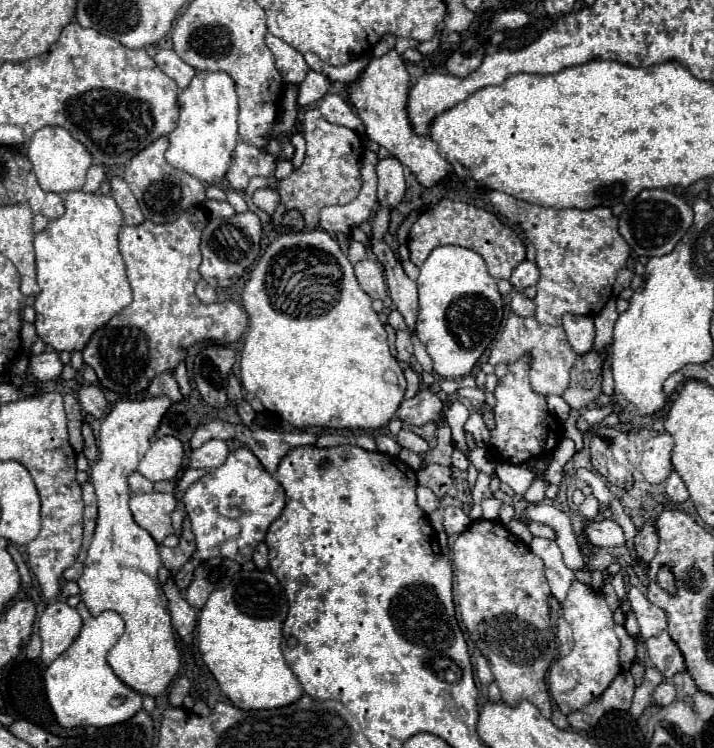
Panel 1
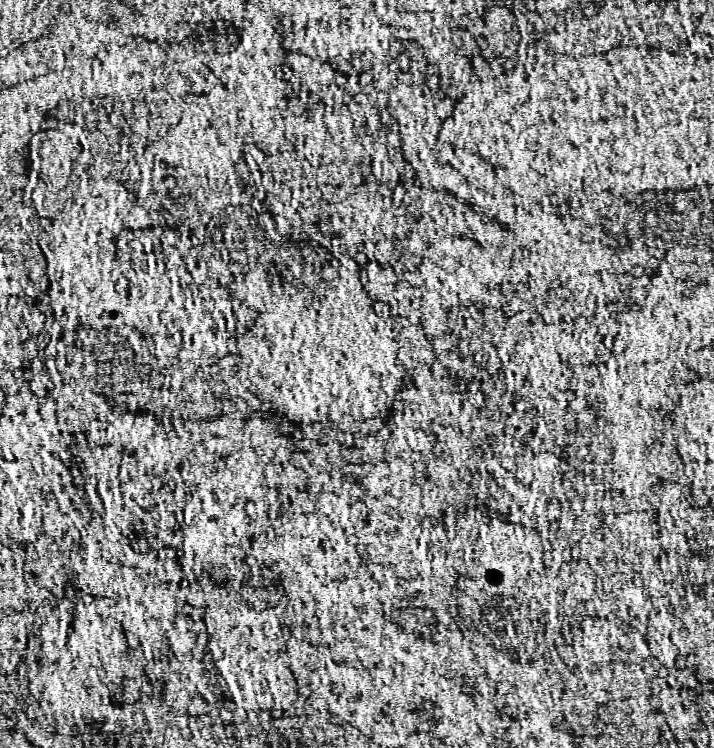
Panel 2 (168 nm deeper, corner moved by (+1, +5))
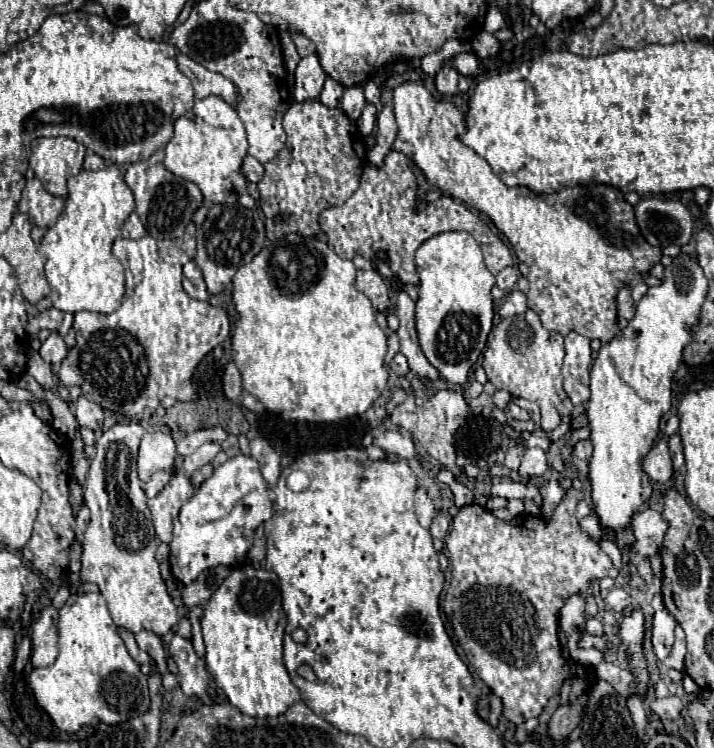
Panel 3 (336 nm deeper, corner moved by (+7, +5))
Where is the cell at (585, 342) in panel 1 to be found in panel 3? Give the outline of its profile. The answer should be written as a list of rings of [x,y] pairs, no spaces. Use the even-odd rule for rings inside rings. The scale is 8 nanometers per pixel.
[[[572,331],[564,337],[564,347],[566,347],[566,357],[562,365],[564,391],[574,405],[582,405],[590,397],[588,387],[588,373],[592,367],[590,339]]]

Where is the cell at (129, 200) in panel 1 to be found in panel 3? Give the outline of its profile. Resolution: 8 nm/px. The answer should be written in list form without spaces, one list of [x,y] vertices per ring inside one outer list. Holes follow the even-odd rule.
[[[130,213],[130,217],[126,219],[122,229],[124,229],[124,235],[130,237],[130,239],[140,239],[140,237],[146,235],[146,229],[144,229],[144,225],[142,225],[142,221],[136,213]]]

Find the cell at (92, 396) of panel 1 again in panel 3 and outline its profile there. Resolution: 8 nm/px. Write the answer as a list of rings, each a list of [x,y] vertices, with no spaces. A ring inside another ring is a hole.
[[[84,395],[78,397],[74,413],[76,413],[76,419],[78,419],[80,425],[90,427],[92,431],[100,431],[102,429],[102,421],[104,421],[102,407],[96,405],[96,403],[92,403],[92,401],[88,401]]]

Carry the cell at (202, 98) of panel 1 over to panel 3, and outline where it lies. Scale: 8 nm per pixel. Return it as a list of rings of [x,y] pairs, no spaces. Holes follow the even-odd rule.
[[[216,95],[196,99],[192,111],[192,119],[178,117],[174,121],[174,137],[166,145],[164,165],[172,173],[196,183],[206,201],[234,205],[246,191],[246,179],[240,173],[240,165],[248,149],[244,123],[236,115],[234,105]]]

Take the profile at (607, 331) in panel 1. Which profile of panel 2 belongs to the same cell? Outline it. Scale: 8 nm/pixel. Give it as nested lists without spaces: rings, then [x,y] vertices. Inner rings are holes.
[[[606,335],[606,337],[598,343],[596,355],[594,355],[594,363],[596,363],[598,367],[602,367],[602,365],[608,361],[612,347],[614,347],[614,337],[612,337],[612,335]]]

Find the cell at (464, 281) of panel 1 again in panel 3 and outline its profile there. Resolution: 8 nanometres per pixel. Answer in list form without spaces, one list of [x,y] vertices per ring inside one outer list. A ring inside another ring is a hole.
[[[466,231],[440,233],[424,241],[416,251],[416,269],[420,275],[416,301],[420,347],[446,381],[462,385],[492,329],[494,305],[490,289],[496,279],[484,265],[480,245]]]

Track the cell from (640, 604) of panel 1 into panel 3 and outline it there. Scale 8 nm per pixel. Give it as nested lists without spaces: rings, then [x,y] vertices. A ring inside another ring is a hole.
[[[614,587],[614,589],[606,595],[604,601],[606,601],[608,609],[612,609],[612,611],[616,611],[616,613],[622,613],[622,611],[626,611],[626,609],[632,609],[632,605],[634,605],[634,599],[632,599],[630,591],[628,591],[628,589],[622,589],[622,587]]]

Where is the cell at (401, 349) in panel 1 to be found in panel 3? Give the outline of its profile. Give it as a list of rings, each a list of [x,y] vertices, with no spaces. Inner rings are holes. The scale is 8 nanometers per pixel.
[[[398,353],[398,355],[392,359],[390,369],[392,369],[396,375],[406,375],[406,373],[410,371],[410,369],[408,369],[408,359],[406,359],[402,353]]]

